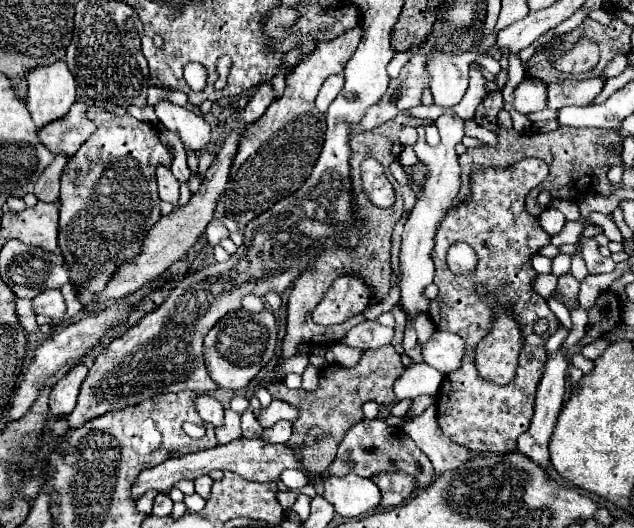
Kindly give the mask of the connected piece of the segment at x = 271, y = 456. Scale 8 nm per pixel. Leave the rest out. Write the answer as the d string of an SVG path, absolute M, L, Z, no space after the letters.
M240 438L240 440L232 440L224 446L216 446L210 450L202 450L202 452L192 452L180 458L170 458L160 466L142 470L136 484L132 486L132 496L138 498L148 490L164 490L168 492L170 488L174 488L174 484L182 478L194 480L202 474L208 474L212 470L228 470L228 472L236 472L246 480L254 480L254 482L276 482L280 472L286 468L296 468L302 470L300 460L296 460L296 454L292 454L292 448L288 448L286 444L268 444L264 440L248 440L248 438Z

